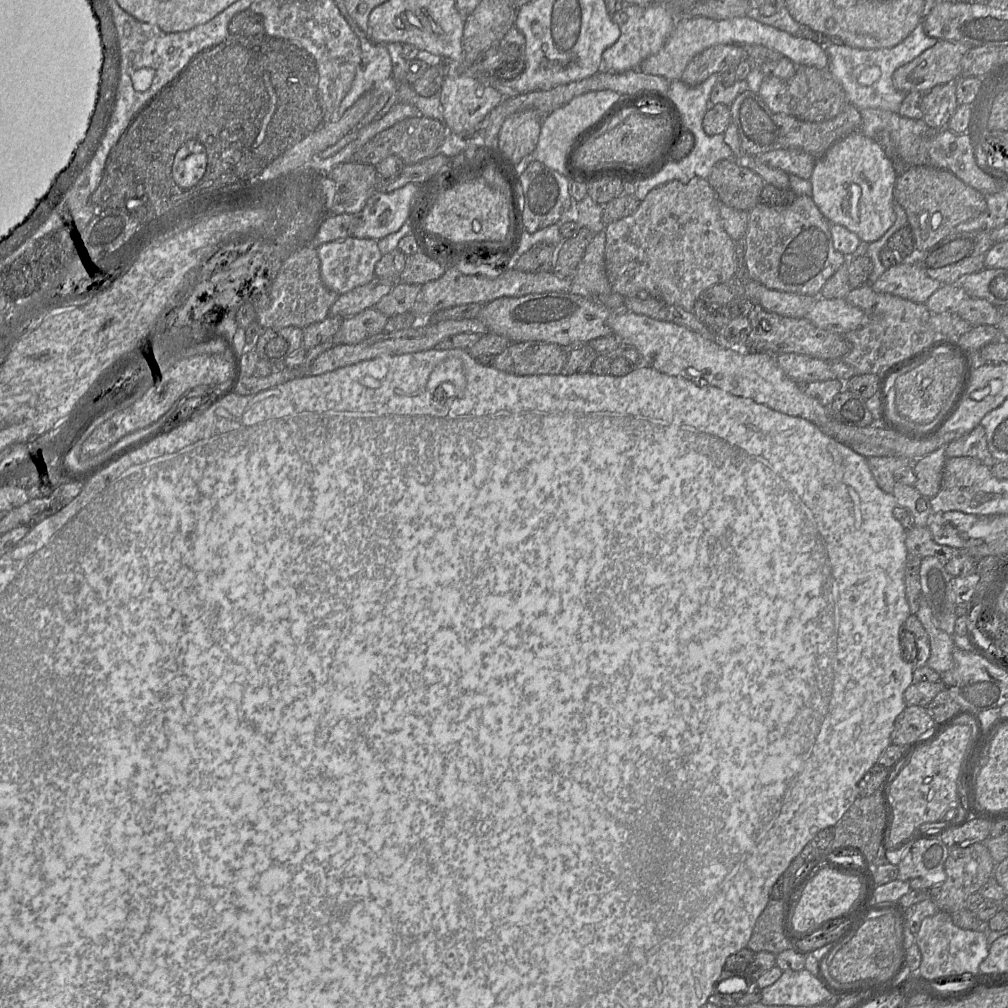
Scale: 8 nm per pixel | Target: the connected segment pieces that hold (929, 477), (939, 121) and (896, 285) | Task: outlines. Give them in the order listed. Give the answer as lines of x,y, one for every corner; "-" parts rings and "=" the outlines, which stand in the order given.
946,446
918,459
914,465
916,475
915,489
923,497
931,500
941,486
943,468
947,460
=
956,81
936,86
923,94
922,121
932,129
944,129
958,106
=
916,262
891,265
871,287
880,293
924,303
942,284
931,278

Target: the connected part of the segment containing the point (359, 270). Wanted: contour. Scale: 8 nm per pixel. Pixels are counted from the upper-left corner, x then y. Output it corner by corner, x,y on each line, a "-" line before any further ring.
353,236
324,243
317,248
317,253
320,260
321,279
338,295
372,281
375,277
375,266
383,256
376,240

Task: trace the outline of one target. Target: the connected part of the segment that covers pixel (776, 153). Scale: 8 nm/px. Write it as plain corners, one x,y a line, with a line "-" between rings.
781,148
755,156
756,160
770,168
777,168
789,175
808,180
813,173
815,157
801,149

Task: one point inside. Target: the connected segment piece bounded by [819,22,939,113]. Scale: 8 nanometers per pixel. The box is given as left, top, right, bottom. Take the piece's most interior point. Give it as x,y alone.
865,74

